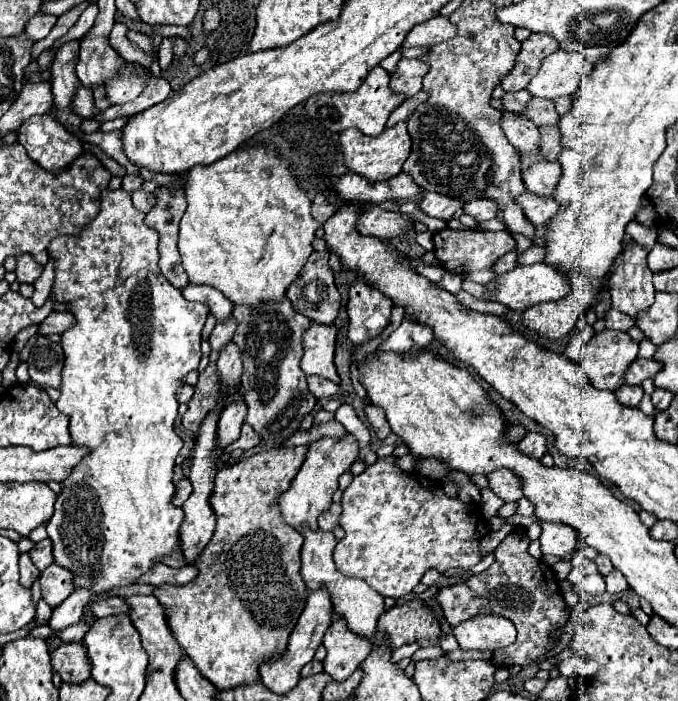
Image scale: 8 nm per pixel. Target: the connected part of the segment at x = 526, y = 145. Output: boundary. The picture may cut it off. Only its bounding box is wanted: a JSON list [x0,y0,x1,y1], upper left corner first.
[501,114,539,156]

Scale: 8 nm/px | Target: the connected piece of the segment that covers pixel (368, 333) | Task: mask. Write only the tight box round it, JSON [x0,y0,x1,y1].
[349,278,393,346]

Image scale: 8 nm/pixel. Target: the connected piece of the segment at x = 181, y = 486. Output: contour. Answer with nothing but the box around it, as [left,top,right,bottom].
[175,478,193,506]

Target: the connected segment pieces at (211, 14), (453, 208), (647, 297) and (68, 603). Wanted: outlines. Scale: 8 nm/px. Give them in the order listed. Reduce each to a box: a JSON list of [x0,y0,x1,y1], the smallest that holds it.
[[203,6,221,34],[419,192,463,220],[609,242,653,320],[49,590,89,632]]

